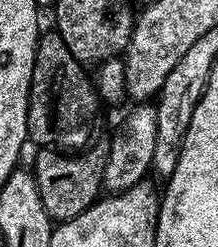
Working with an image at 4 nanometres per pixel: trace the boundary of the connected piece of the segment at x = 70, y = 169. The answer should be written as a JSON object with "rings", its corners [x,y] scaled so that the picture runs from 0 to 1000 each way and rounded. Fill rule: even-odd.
{"rings":[[[188,603],[142,672],[142,704],[170,741],[197,846],[216,846],[229,891],[294,895],[362,879],[422,822],[445,818],[472,773],[482,628],[394,607],[385,619],[284,619],[261,603]]]}

